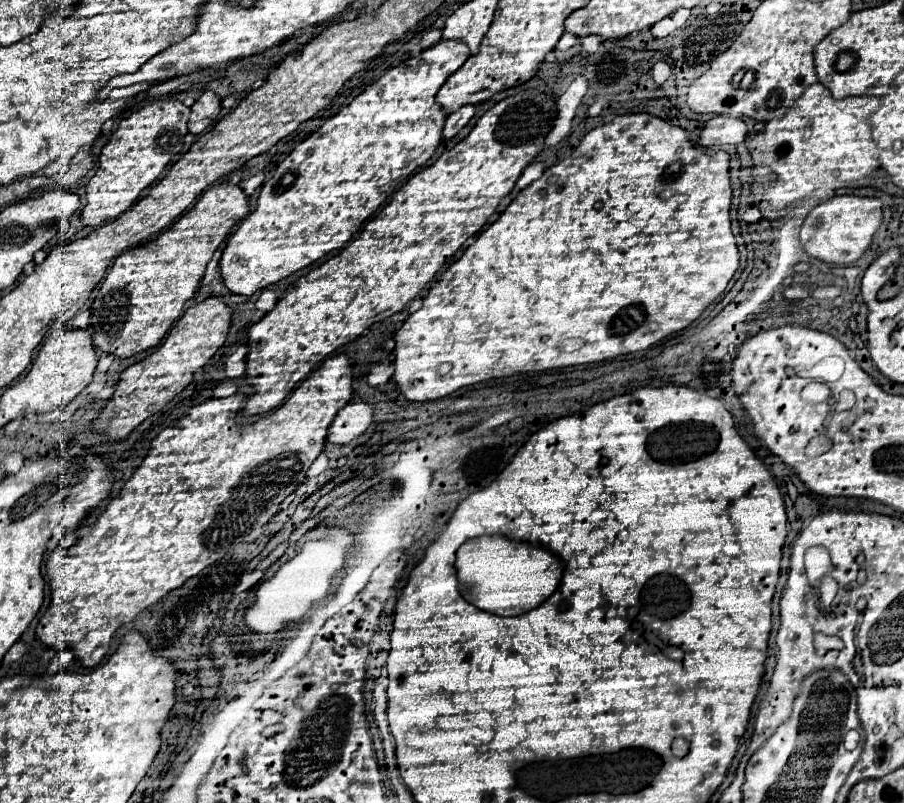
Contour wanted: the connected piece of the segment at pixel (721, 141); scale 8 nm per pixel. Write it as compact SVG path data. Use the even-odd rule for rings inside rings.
M715 116L705 122L705 130L699 136L699 144L711 150L719 150L725 146L737 148L747 138L747 124L743 118L733 116Z

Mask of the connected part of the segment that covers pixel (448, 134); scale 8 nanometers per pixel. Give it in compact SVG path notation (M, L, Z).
M469 104L469 106L461 106L457 112L449 114L447 116L447 122L445 122L445 128L443 128L443 136L445 138L453 138L475 114L475 106Z

